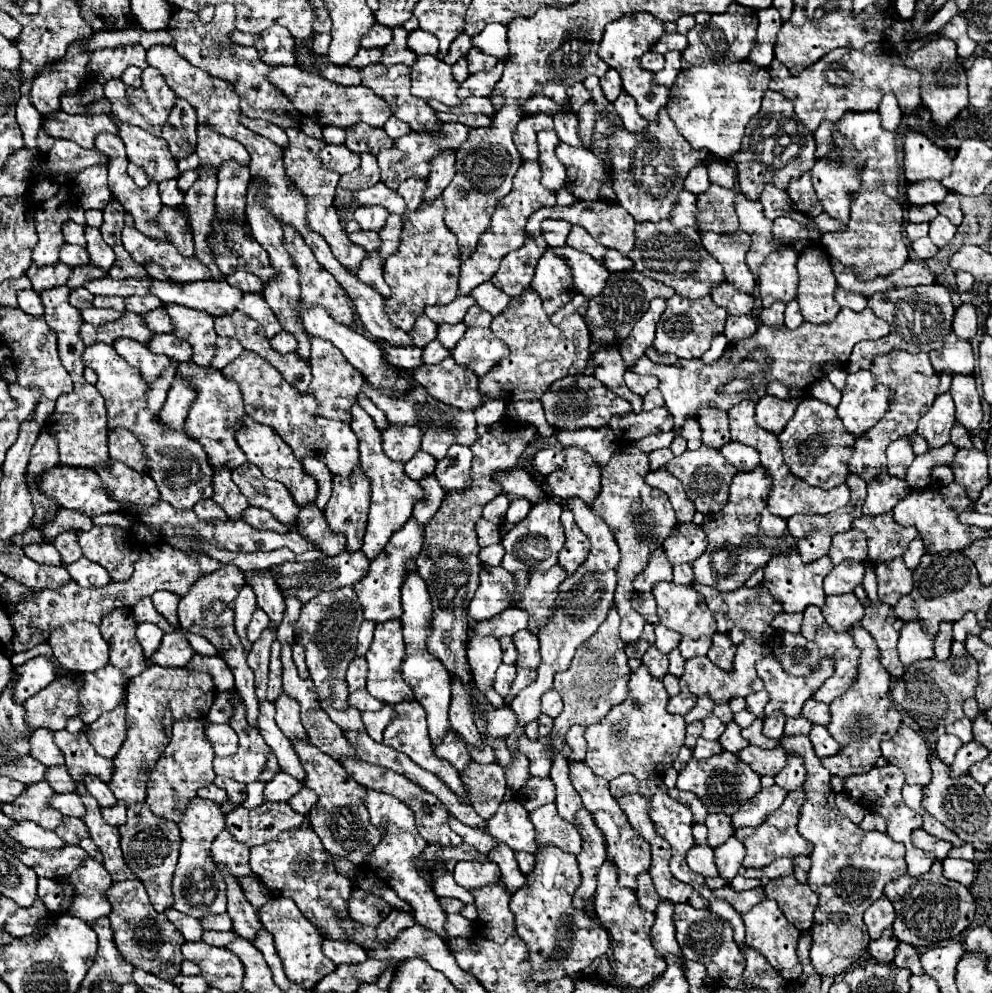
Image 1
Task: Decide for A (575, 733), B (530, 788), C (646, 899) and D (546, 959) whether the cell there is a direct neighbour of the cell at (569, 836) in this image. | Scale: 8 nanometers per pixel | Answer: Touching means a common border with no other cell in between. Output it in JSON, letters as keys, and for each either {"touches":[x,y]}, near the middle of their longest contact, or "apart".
{"A":"apart","B":{"touches":[542,805]},"C":"apart","D":{"touches":[557,847]}}

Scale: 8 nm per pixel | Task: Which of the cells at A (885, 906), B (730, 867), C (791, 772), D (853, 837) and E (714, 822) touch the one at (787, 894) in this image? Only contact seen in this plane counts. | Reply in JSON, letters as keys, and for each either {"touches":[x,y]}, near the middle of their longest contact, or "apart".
{"A":"apart","B":"apart","C":"apart","D":{"touches":[816,904]},"E":"apart"}

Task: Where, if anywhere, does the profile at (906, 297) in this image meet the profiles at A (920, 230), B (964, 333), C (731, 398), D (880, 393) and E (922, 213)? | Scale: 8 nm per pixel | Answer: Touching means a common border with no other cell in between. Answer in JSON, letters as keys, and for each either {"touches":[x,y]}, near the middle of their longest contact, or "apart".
{"A":"apart","B":{"touches":[953,319]},"C":{"touches":[867,339]},"D":{"touches":[858,370]},"E":"apart"}

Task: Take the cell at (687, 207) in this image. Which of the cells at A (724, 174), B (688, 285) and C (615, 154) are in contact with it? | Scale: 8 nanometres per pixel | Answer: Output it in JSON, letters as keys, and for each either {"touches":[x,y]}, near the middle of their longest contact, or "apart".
{"A":"apart","B":{"touches":[683,227]},"C":{"touches":[676,203]}}

